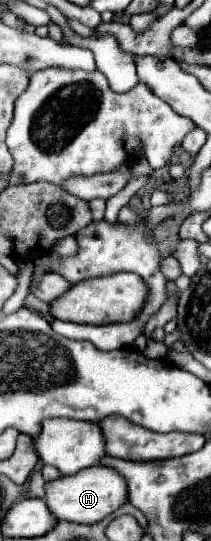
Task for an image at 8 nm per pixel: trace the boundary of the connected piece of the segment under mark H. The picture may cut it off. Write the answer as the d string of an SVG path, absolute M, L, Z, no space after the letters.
M95 465L87 467L77 475L71 477L59 477L51 483L47 483L47 505L55 517L61 521L75 521L75 523L99 523L107 515L115 513L119 507L129 503L127 499L127 481L125 477L107 465Z

